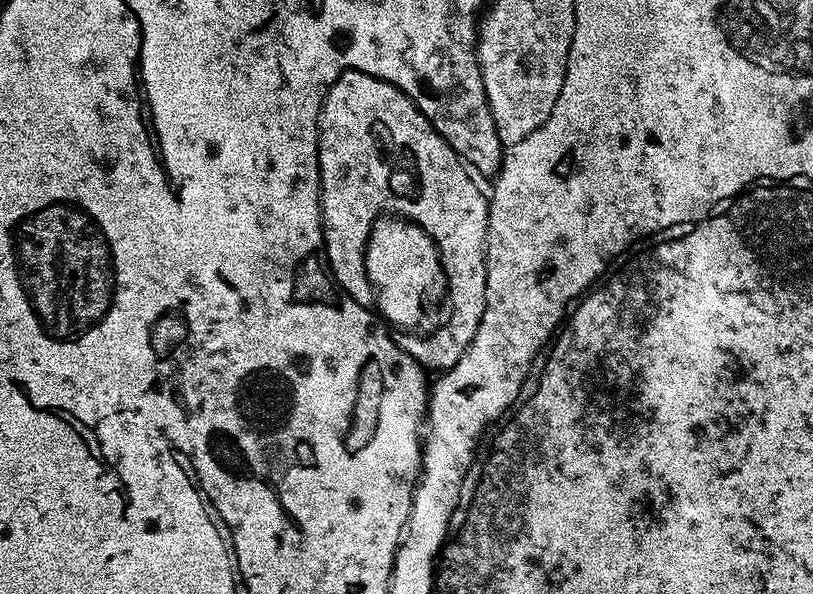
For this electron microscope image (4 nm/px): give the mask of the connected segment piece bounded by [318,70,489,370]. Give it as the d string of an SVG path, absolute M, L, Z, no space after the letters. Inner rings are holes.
M344 72L328 88L324 96L324 104L320 107L320 126L318 129L318 155L320 158L320 221L324 224L324 257L328 259L328 269L332 277L336 279L336 287L347 299L358 302L358 306L368 308L373 303L373 289L367 278L367 270L364 265L364 252L367 250L368 235L371 232L372 223L380 216L391 214L396 217L404 217L422 228L436 244L443 265L444 276L447 280L446 301L448 300L448 321L437 332L429 336L414 336L418 334L404 334L399 337L399 347L410 353L425 369L440 368L447 370L462 358L462 354L472 344L474 334L482 322L482 314L486 310L486 278L488 277L488 201L489 197L480 193L478 185L472 181L473 173L469 165L461 160L449 144L434 130L434 126L418 110L418 106L402 90L398 90L390 82L380 80L377 76L371 76L365 72Z

